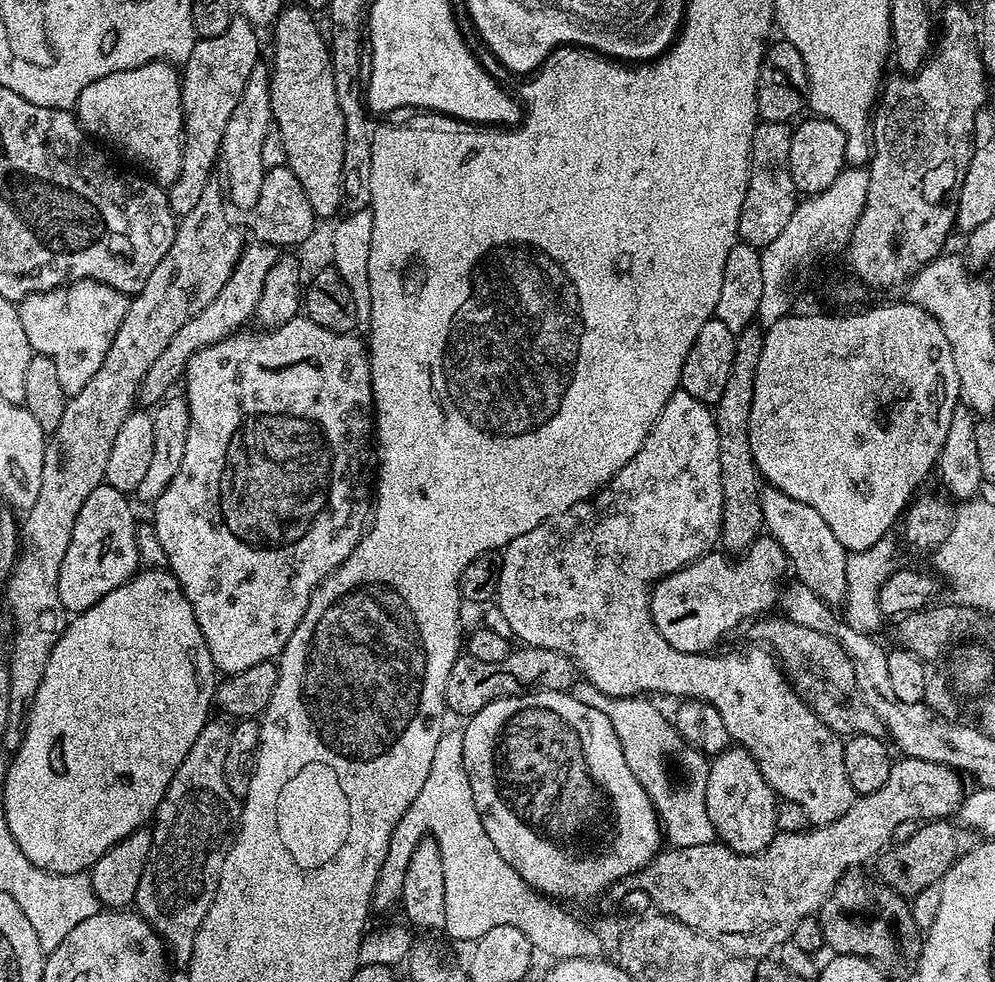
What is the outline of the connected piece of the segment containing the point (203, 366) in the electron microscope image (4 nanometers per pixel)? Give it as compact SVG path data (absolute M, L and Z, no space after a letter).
M303 314L281 328L246 331L233 332L222 342L198 349L190 358L186 373L189 430L185 454L178 474L154 503L154 523L158 542L162 542L162 550L166 550L167 571L175 576L186 594L190 610L194 610L194 618L198 618L198 630L202 630L210 658L220 674L250 670L250 666L258 666L267 660L275 661L279 657L286 642L290 642L290 634L298 630L298 622L302 622L302 614L306 614L313 590L338 566L342 566L346 558L350 558L366 531L374 508L372 365L365 341L363 344L356 334L326 330Z

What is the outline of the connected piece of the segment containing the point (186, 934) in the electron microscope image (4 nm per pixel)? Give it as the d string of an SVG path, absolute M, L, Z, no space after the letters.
M212 718L202 726L194 746L190 746L190 754L182 758L182 766L174 770L174 778L166 786L166 794L150 824L152 845L134 901L135 911L157 932L171 959L180 966L192 959L194 938L202 918L206 918L206 910L210 910L210 902L214 902L222 862L226 862L228 847L240 822L241 801L230 794L224 777L232 724L220 720Z

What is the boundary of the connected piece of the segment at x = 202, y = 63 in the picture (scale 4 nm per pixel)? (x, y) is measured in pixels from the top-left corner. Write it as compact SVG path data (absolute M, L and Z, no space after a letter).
M233 15L230 26L226 26L218 38L197 39L194 50L190 50L190 58L182 65L183 152L177 178L166 188L168 206L177 218L194 210L198 198L202 198L202 190L213 177L212 168L214 172L222 146L222 134L226 134L226 122L230 122L230 114L234 114L234 106L238 106L238 98L242 98L242 86L246 86L250 70L261 63L260 36L256 32L259 32L257 25L244 16Z

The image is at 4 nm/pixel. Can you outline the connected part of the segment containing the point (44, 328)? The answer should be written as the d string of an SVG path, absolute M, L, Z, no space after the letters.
M73 280L63 288L49 292L35 292L19 301L22 327L30 338L33 353L50 358L58 370L58 382L62 382L65 397L78 394L90 378L102 366L106 350L122 318L126 318L129 297L97 280Z

